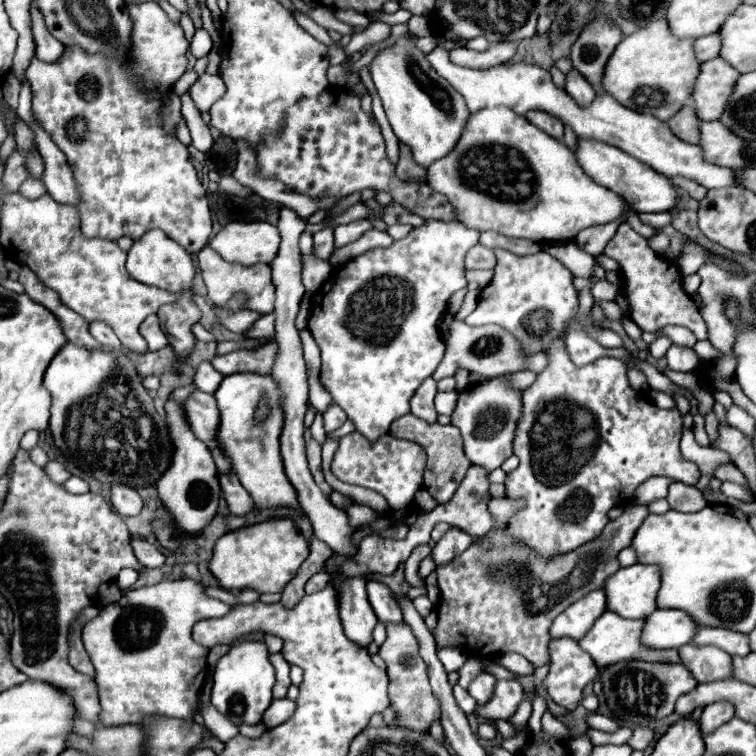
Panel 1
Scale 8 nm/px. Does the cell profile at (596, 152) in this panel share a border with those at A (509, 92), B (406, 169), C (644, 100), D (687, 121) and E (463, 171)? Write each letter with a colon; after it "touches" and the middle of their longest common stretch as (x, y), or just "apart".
A: touches (627, 153)
B: apart
C: apart
D: apart
E: touches (599, 183)

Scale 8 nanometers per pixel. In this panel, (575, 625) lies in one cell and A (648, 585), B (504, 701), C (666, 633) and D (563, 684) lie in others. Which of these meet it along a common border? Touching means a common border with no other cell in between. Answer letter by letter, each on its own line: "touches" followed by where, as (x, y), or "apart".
A: touches (606, 598)
B: apart
C: apart
D: touches (567, 637)

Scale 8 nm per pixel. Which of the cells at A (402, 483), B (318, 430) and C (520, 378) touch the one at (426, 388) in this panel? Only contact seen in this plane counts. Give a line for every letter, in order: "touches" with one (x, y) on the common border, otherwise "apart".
A: apart
B: apart
C: apart

